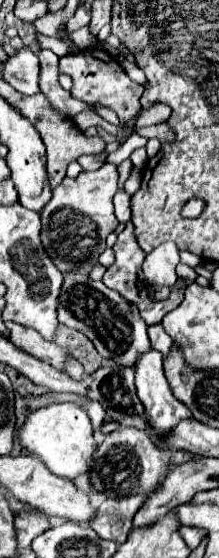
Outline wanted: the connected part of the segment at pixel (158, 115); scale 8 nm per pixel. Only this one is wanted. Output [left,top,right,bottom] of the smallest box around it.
[135,104,172,128]

